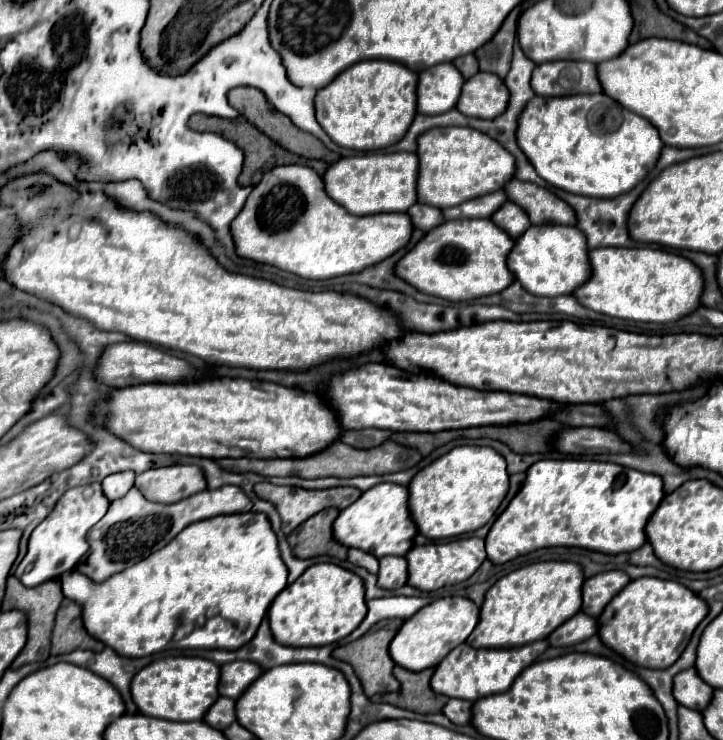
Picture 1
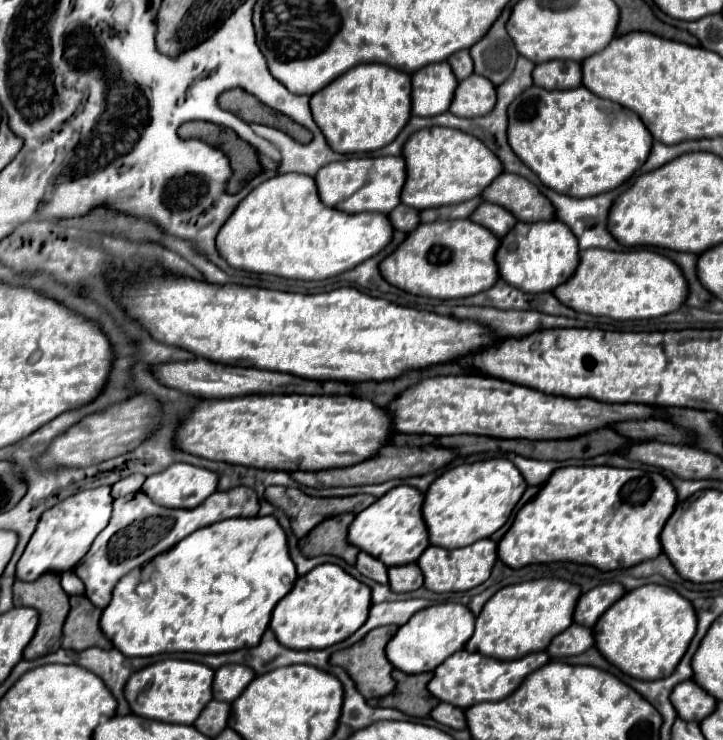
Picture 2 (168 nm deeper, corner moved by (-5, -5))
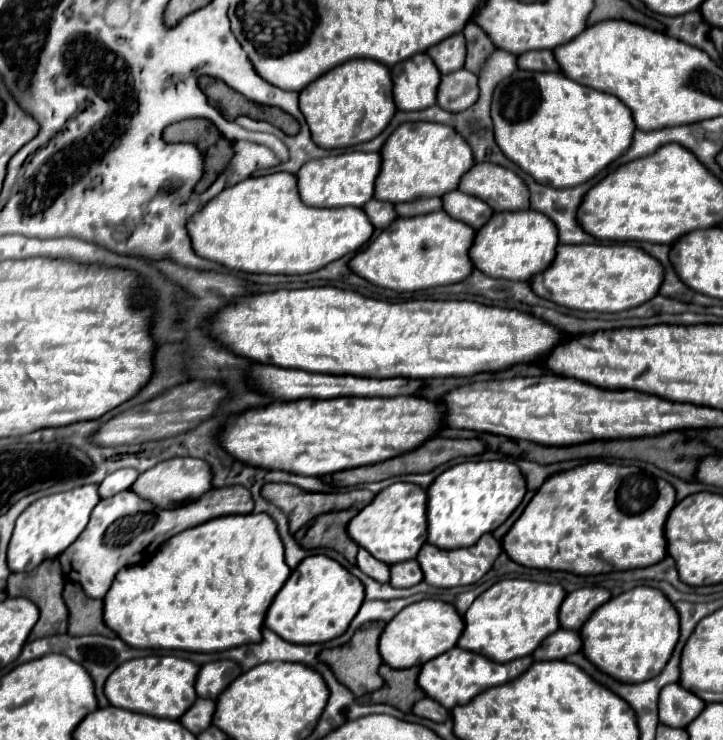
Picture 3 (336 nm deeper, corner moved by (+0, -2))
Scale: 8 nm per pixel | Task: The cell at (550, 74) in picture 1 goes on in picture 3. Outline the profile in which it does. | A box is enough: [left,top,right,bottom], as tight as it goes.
[518,50,560,72]

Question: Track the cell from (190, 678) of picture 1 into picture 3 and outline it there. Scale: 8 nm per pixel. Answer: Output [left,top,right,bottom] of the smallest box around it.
[104,656,200,720]

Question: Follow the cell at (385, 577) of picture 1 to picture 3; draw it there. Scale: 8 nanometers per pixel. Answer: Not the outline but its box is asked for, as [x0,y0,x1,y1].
[390,560,424,588]

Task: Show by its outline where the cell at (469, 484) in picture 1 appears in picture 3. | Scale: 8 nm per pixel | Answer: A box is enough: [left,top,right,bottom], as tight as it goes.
[428,462,526,550]

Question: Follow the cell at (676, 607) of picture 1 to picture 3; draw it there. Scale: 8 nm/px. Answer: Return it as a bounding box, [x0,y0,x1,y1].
[580,586,680,684]

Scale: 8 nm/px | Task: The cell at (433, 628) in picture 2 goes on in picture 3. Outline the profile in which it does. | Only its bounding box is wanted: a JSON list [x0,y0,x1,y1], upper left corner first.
[380,600,464,668]

